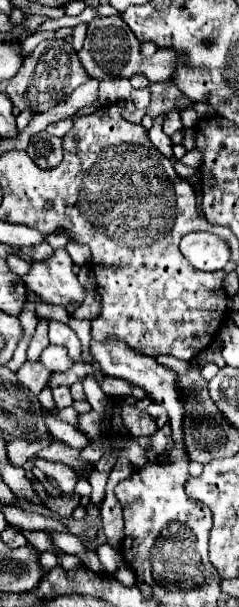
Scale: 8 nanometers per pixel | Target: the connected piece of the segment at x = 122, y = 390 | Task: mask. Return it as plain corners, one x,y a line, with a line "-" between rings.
109,376
101,382
101,388
105,394
111,394
115,398
127,398
127,396
133,396
135,400
149,398
149,394
145,390
141,390
139,386
133,386
131,382
121,382
121,380
115,380

